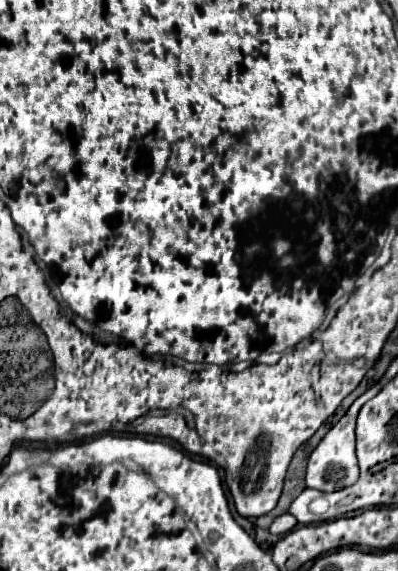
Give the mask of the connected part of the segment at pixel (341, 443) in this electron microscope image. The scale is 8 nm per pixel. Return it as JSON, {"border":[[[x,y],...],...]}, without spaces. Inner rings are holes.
{"border":[[[381,381],[377,385],[373,385],[365,395],[361,395],[351,407],[349,411],[337,421],[335,427],[331,427],[327,431],[327,435],[321,439],[321,443],[315,447],[315,451],[309,455],[309,463],[307,463],[307,475],[305,475],[305,485],[309,489],[317,489],[317,491],[337,491],[343,489],[347,485],[353,485],[353,481],[357,481],[359,477],[359,467],[357,467],[357,457],[355,457],[355,421],[357,415],[361,411],[361,407],[381,391]]]}

